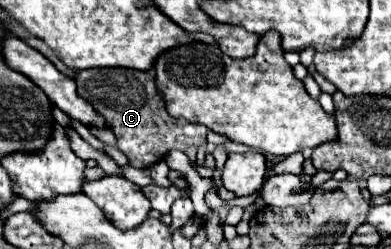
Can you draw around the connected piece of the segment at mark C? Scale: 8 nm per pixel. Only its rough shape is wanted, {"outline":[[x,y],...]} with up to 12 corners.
{"outline":[[90,68],[76,84],[134,168],[206,144],[170,118],[154,70]]}

